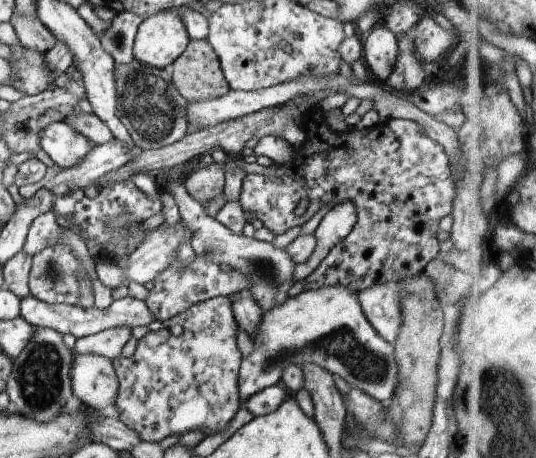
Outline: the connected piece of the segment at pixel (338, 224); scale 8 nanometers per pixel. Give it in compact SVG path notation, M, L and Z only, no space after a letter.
M352 200L341 201L325 214L316 228L317 246L306 263L298 264L294 270L294 284L307 278L322 263L333 247L341 245L342 240L353 233L358 212Z

